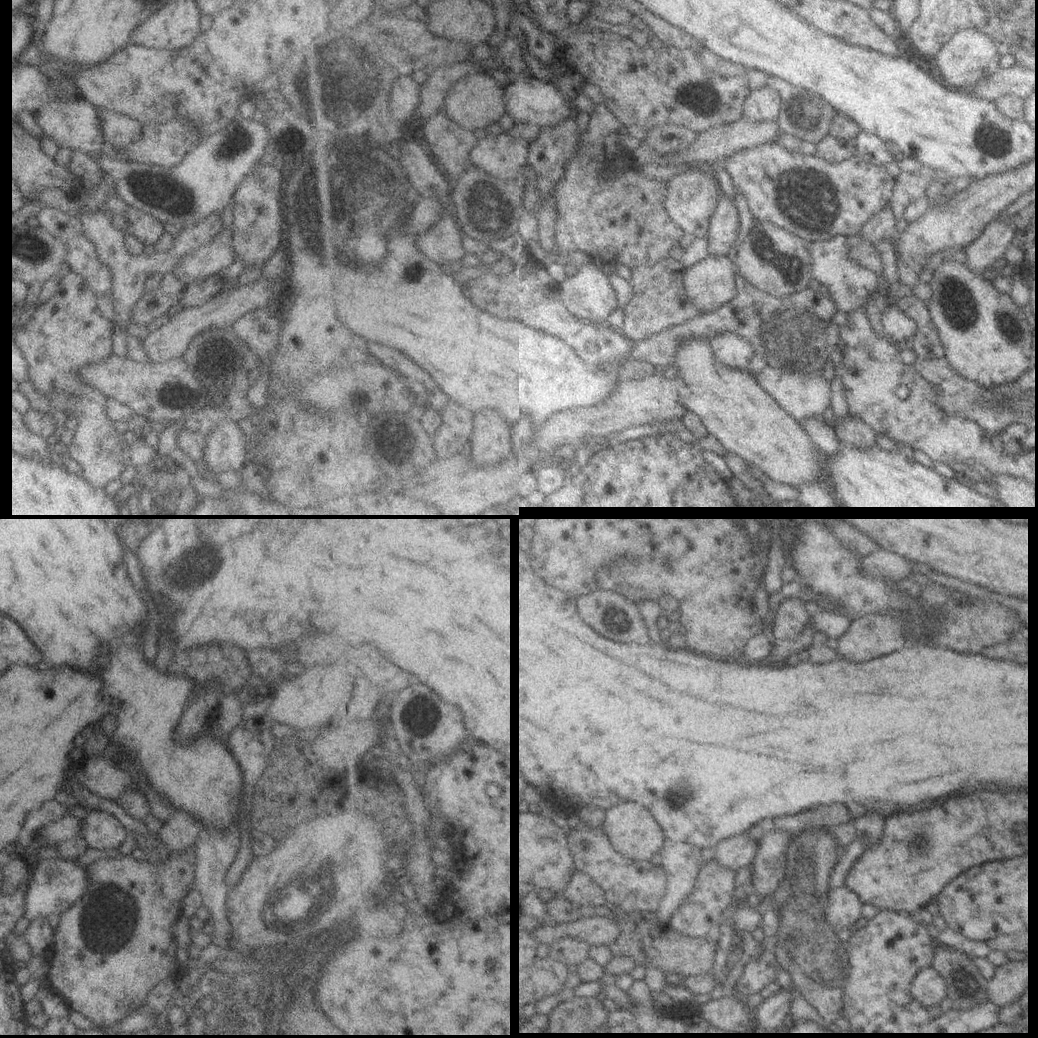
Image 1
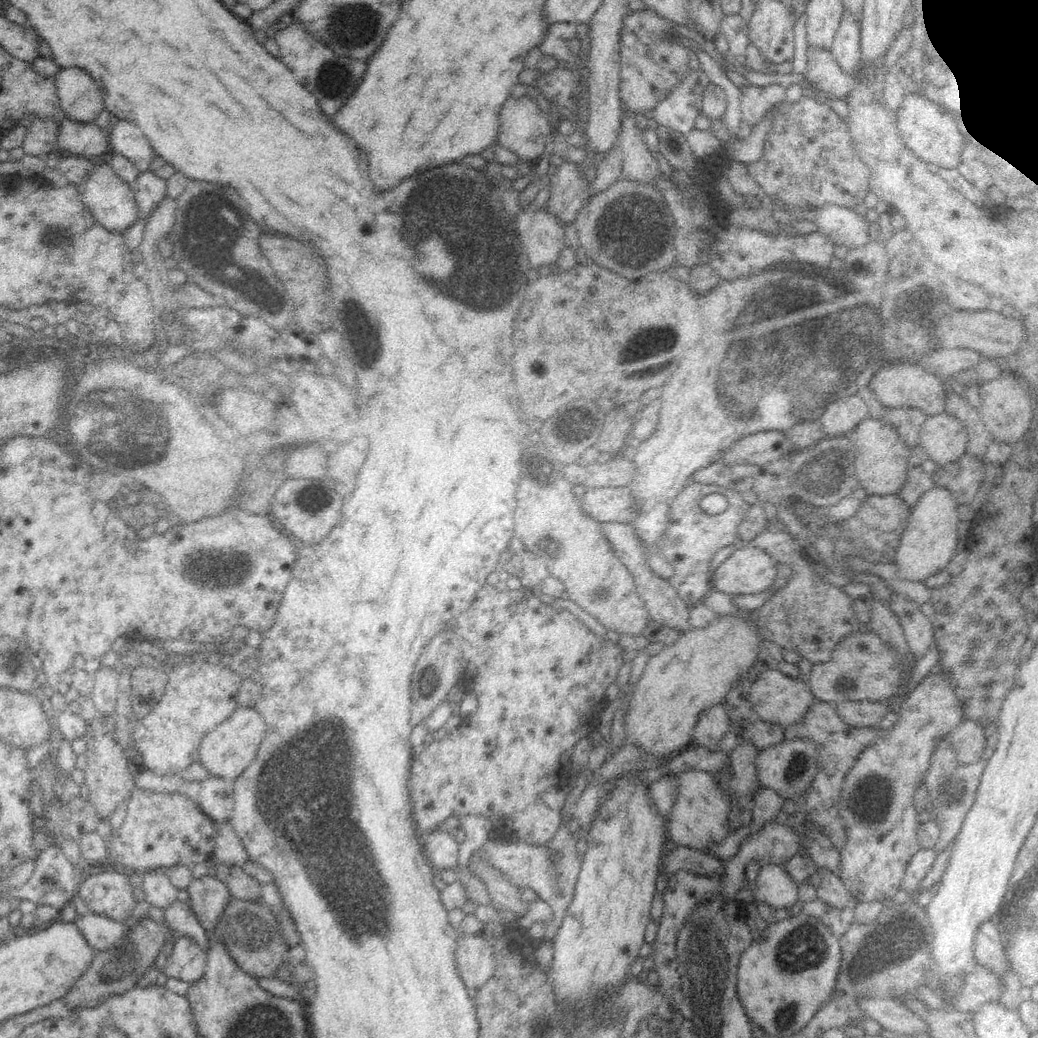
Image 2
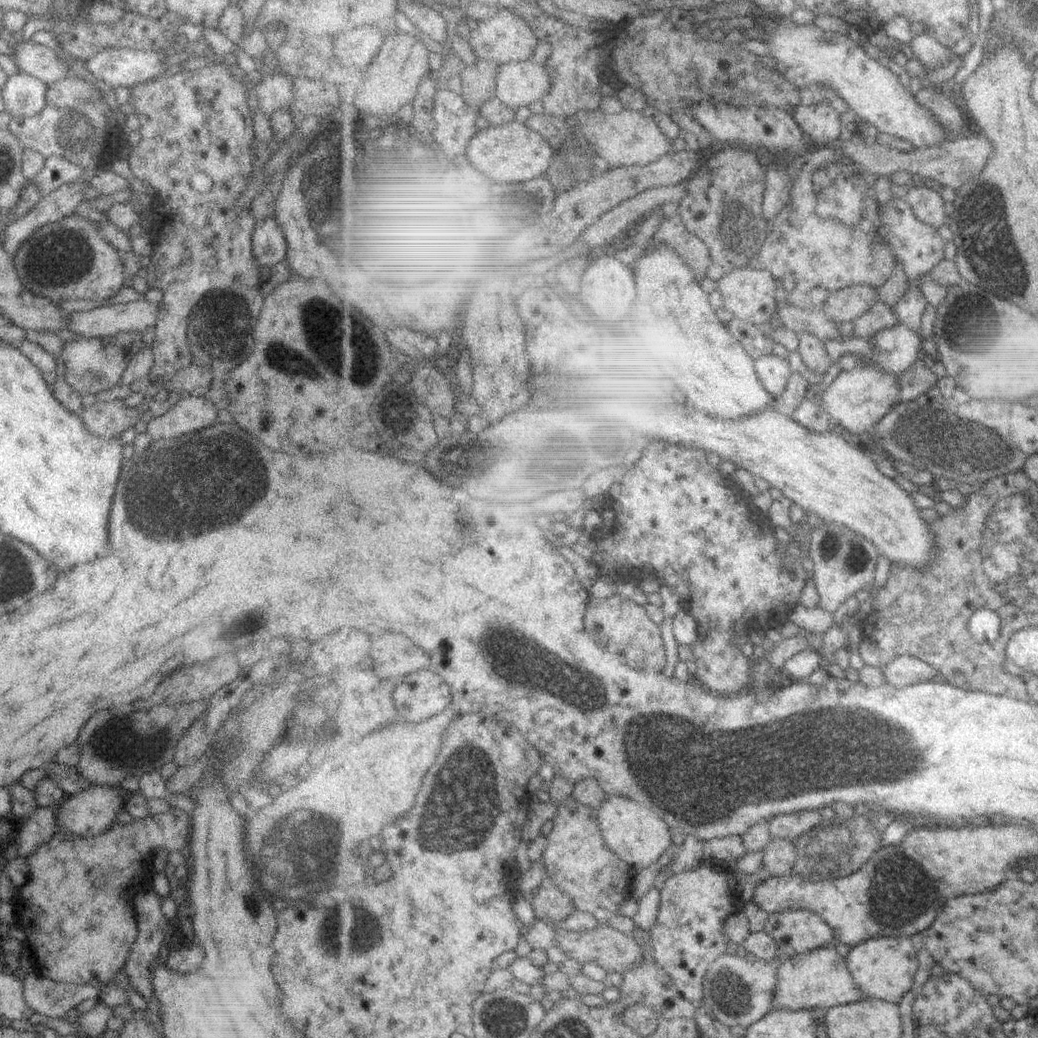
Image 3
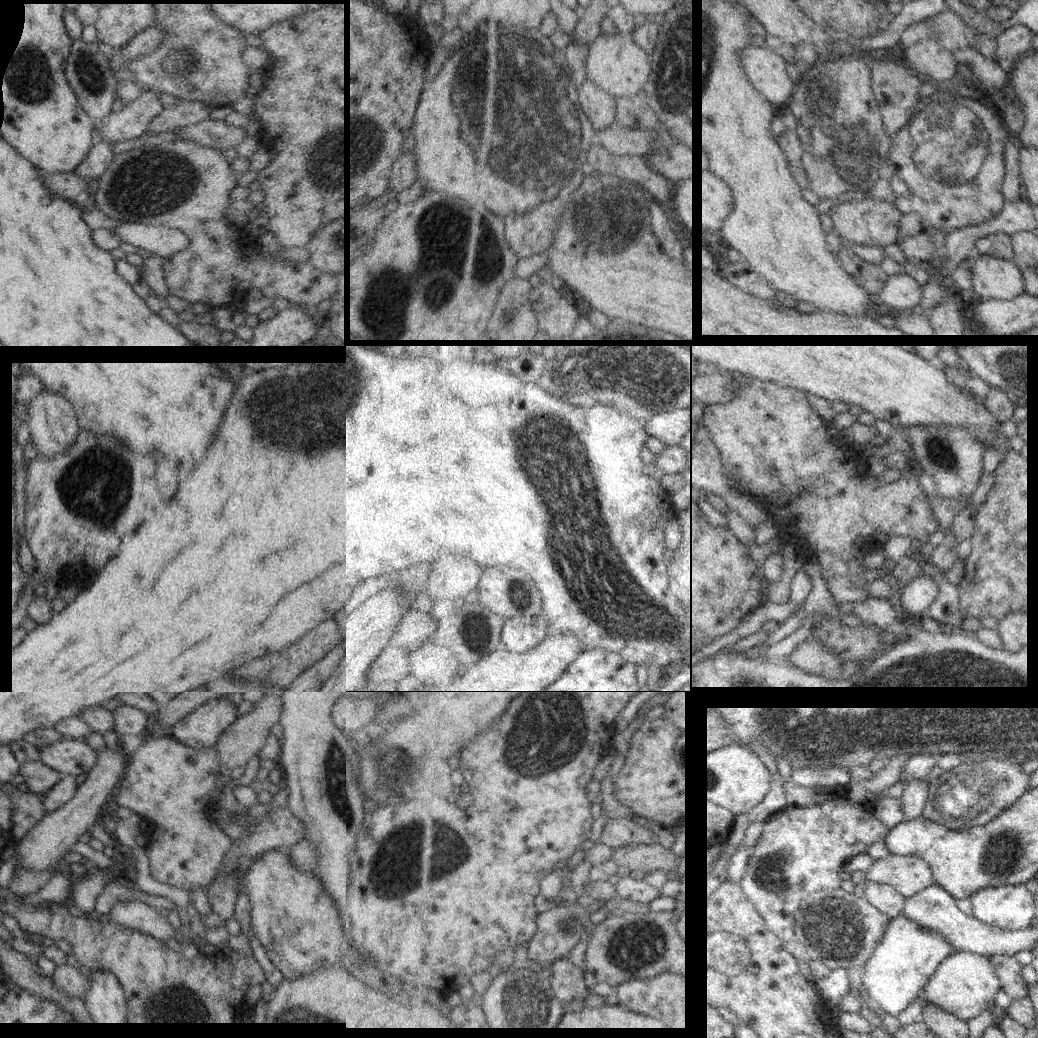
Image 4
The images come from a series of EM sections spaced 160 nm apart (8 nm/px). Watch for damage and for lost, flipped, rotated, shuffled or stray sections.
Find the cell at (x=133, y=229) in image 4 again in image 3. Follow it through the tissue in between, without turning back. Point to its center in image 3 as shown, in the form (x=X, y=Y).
(x=136, y=317)

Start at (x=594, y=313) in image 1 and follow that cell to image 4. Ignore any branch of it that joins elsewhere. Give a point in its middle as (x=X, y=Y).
(x=709, y=200)

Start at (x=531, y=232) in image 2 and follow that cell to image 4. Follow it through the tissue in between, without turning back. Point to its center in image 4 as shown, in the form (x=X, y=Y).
(x=291, y=328)

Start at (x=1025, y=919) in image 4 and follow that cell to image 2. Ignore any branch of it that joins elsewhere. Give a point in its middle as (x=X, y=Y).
(x=160, y=1023)

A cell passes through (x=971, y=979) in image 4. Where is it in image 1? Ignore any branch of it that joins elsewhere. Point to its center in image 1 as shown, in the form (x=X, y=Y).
(x=930, y=987)

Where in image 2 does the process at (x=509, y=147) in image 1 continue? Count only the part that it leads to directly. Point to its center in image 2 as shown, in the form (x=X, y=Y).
(x=881, y=469)

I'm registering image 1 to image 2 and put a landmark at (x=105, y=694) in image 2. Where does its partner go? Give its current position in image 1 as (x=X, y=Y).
(x=577, y=936)

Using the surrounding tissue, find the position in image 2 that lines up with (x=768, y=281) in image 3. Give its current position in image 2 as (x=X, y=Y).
(x=803, y=720)

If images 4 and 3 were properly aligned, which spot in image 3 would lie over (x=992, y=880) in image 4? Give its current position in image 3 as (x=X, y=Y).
(x=878, y=928)

